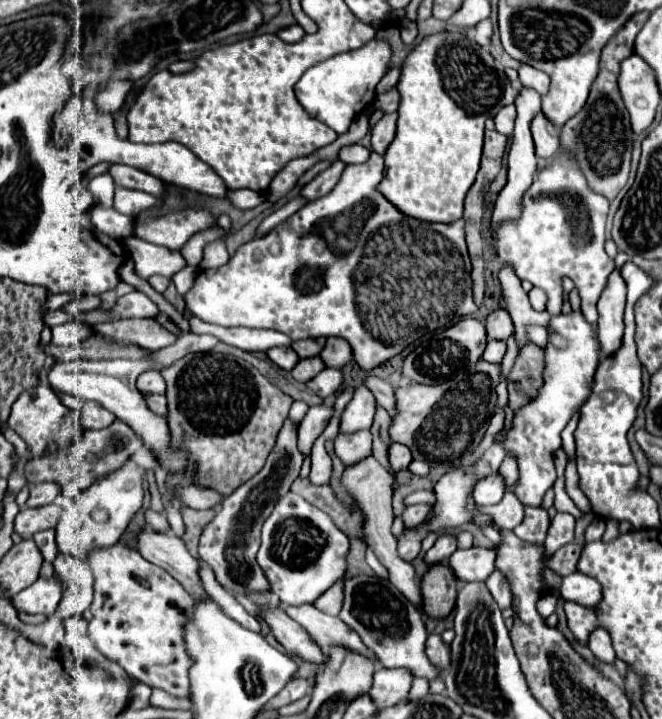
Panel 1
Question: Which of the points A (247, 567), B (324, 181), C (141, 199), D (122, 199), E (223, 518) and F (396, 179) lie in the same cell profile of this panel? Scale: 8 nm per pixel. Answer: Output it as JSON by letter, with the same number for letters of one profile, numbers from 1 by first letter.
{"A":1,"B":2,"C":3,"D":3,"E":1,"F":4}

